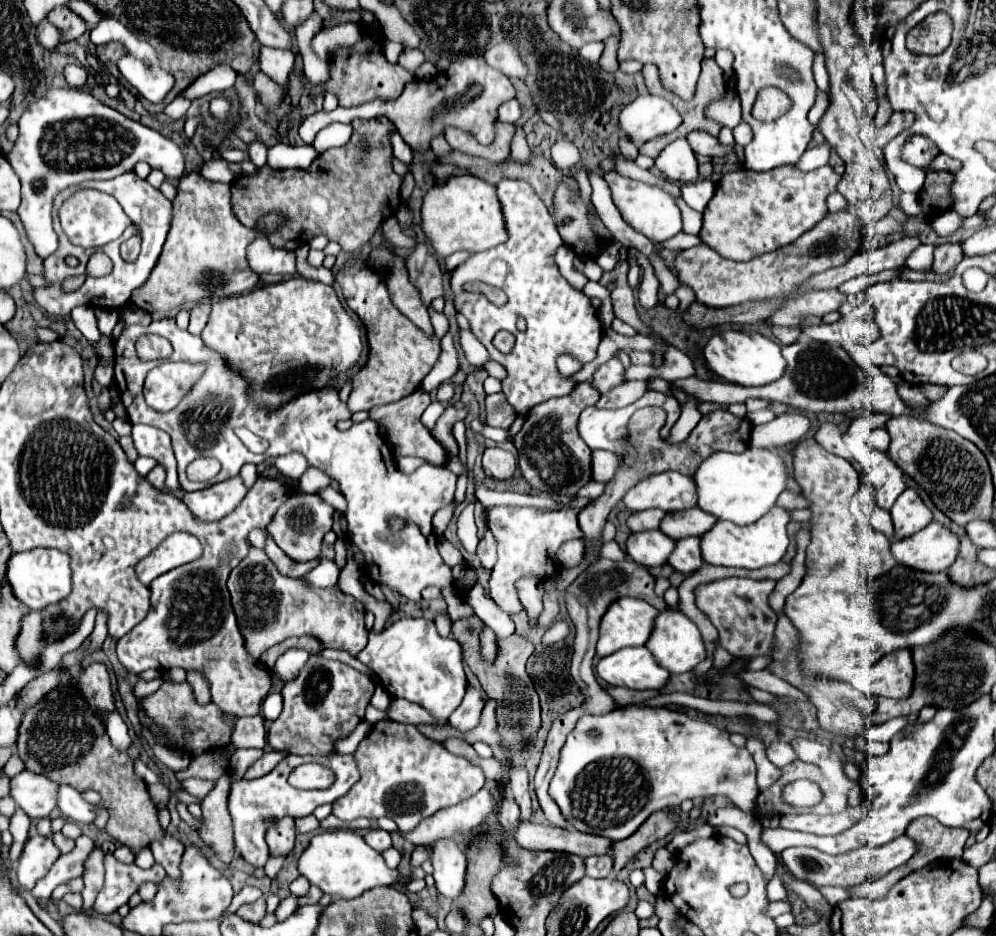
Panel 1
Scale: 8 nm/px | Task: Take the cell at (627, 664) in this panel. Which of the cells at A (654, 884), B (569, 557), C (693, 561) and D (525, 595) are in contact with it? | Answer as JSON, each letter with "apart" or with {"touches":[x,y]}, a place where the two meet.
{"A":"apart","B":"apart","C":"apart","D":"apart"}

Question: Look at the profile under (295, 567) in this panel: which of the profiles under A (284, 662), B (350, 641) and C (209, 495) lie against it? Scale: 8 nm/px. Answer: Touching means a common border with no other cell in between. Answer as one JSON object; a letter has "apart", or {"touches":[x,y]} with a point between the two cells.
{"A":"apart","B":{"touches":[278,569]},"C":"apart"}

